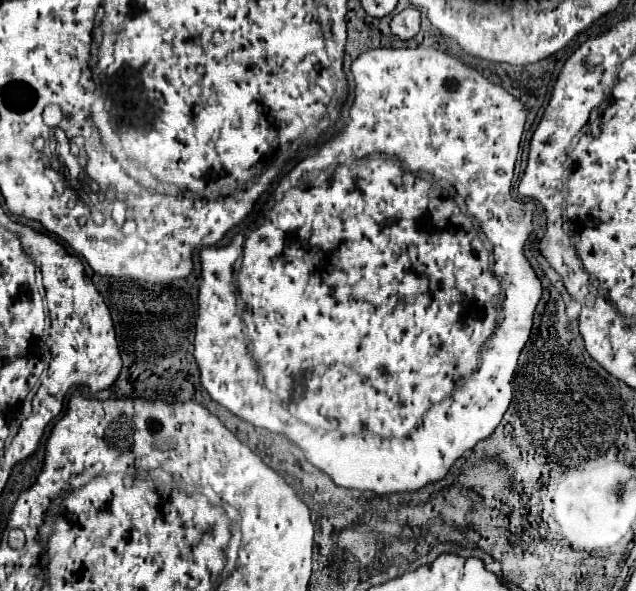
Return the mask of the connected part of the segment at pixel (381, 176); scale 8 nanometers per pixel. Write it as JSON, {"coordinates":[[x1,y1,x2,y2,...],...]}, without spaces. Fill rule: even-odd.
{"coordinates":[[422,46,420,48,374,48,374,50,360,54,354,60,350,70,354,74,356,92,354,92,354,102,350,106,348,124,332,140,324,142,316,154,300,160,290,170,290,174,286,174,278,182,278,194,276,194,274,208,270,208,262,216,260,226,256,226,254,230,246,234,246,240,245,231,239,231,227,246,210,246,210,248,200,250,202,272,200,272,200,286,198,286,194,360,198,364,200,382,204,390,210,394,212,400,228,408,234,416,258,428,266,428,270,432,282,434,288,442,292,442,294,446,298,446,304,452,306,460,312,466,322,470,326,476,330,476,336,486,342,486,348,490,362,490,362,492,370,490,378,496,384,496,384,494,396,494,396,492,416,492,424,488,428,482,442,480,448,474,450,466,456,462,456,458,460,458,466,450,472,450,480,440,494,434,496,426,502,422,502,416,508,410,510,400,512,400,514,370,518,366,518,356,524,350,530,338,530,332,532,332,532,318,540,302,542,284,530,260,524,254,524,246,532,234,532,208,528,204,516,202,510,194,520,136,526,124,526,106,518,98,514,98,508,90,504,90,502,86,492,84,478,70,470,68,468,64,454,58,446,50,438,50,438,48,422,48],[482,238,486,238,486,242,492,244,494,272,490,268,490,250,486,248,486,242],[494,274,500,278,504,286,504,296,506,296,502,302,502,320,498,322,496,330,494,330,494,324,498,320,498,301,503,296,503,292],[430,418,438,418,438,424,440,420,446,420,448,422,446,430,440,430,442,426,436,428,434,420,430,424]]}

